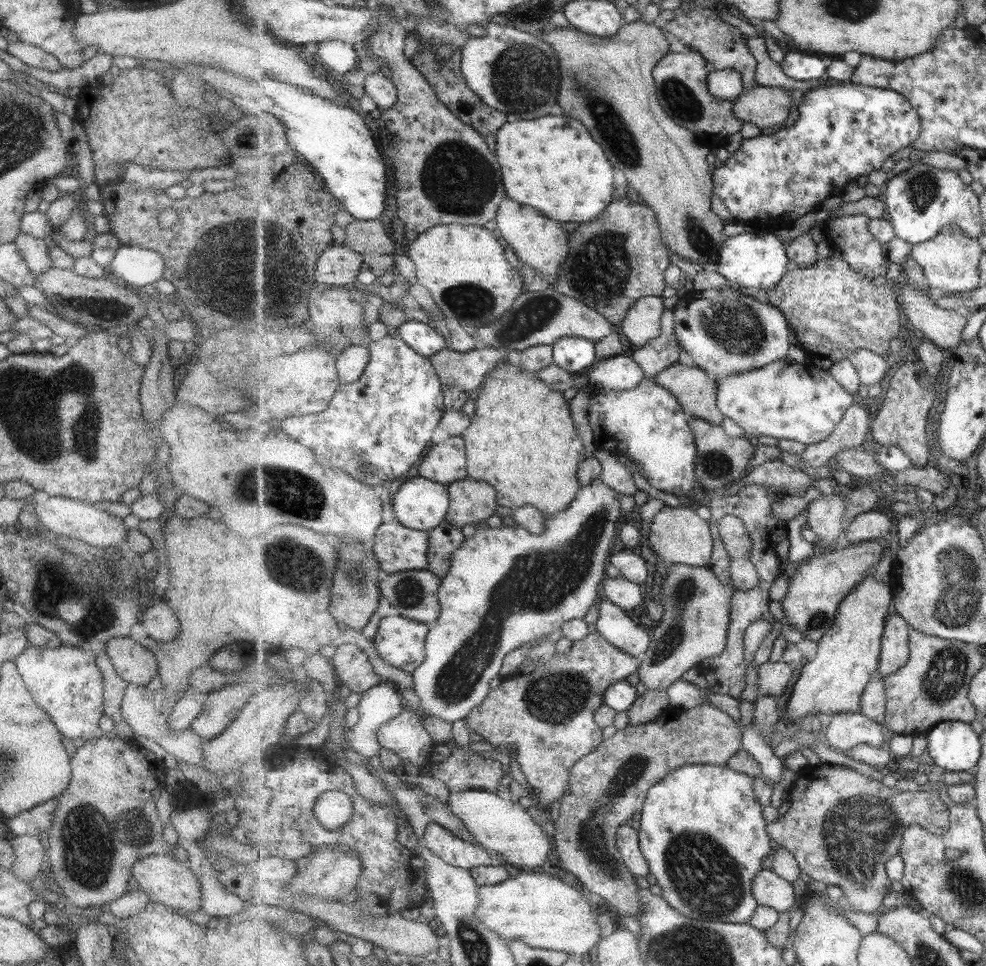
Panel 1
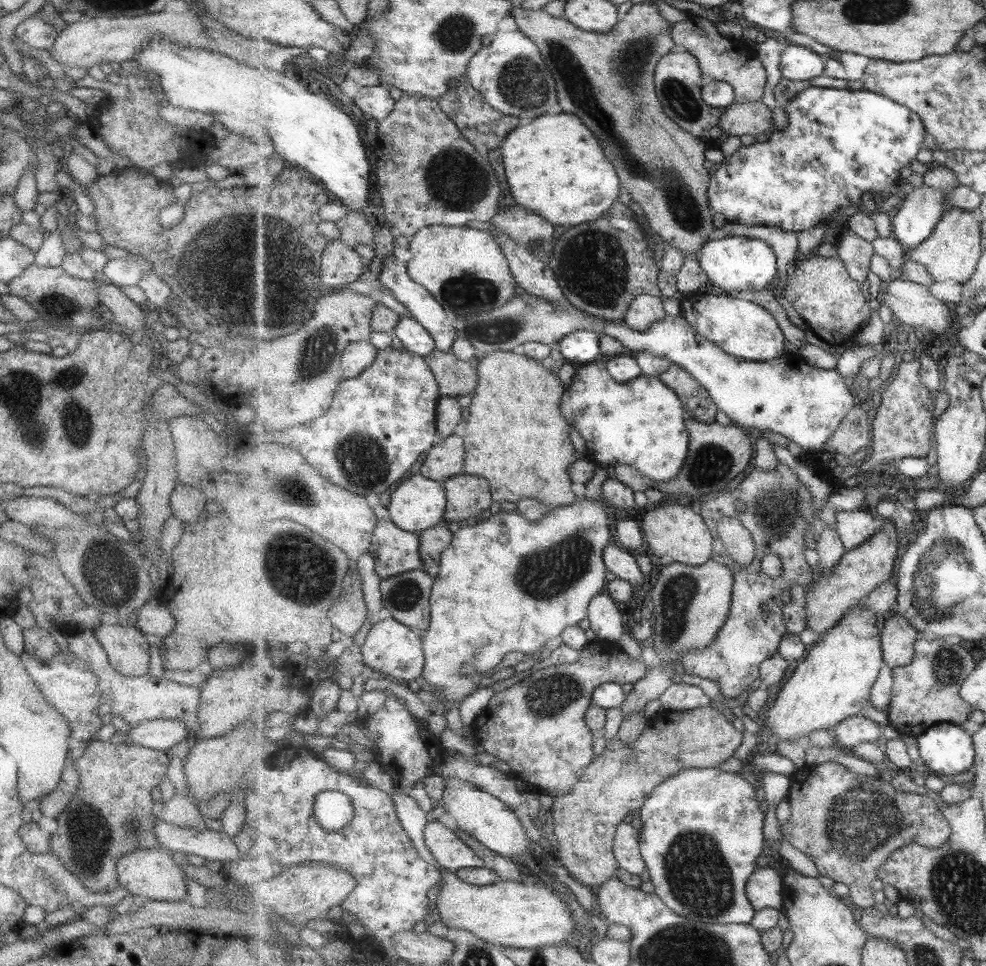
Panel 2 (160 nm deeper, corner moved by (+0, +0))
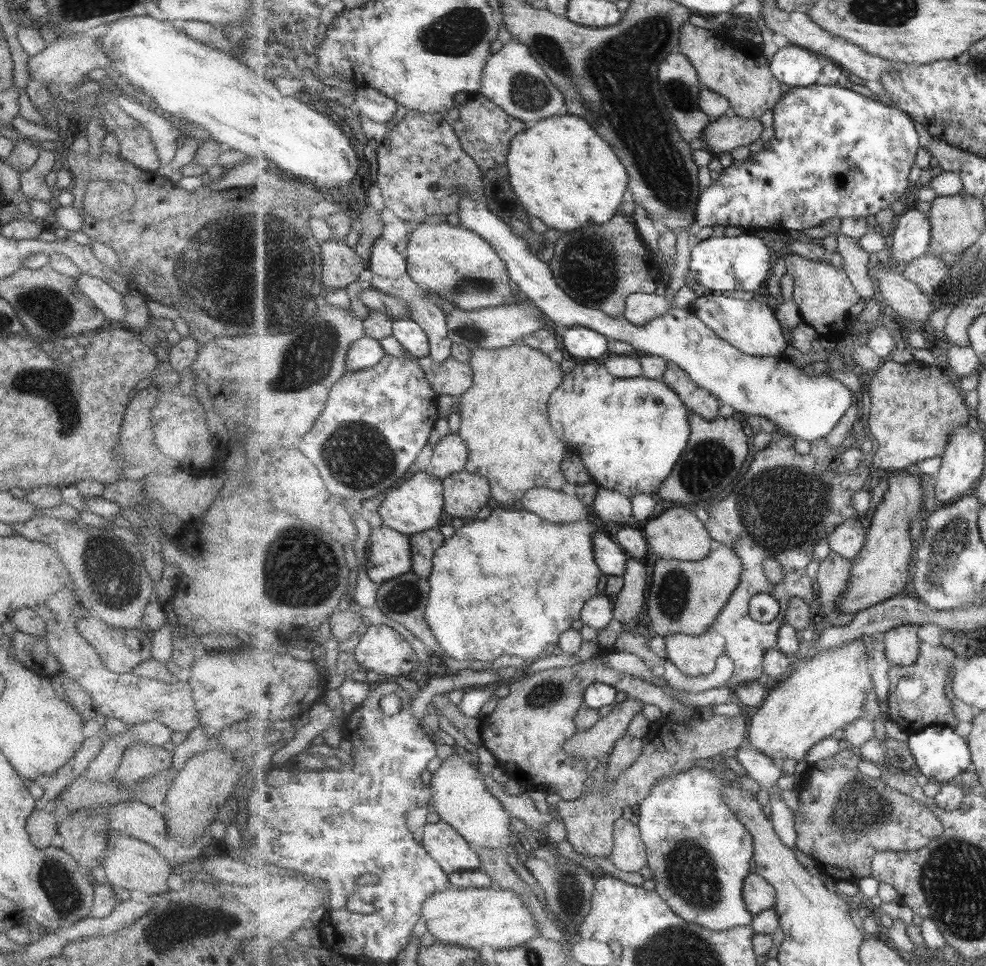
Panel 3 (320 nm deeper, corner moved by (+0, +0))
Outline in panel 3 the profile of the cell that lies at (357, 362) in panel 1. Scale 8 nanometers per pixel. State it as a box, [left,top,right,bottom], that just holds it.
[347,336,385,373]

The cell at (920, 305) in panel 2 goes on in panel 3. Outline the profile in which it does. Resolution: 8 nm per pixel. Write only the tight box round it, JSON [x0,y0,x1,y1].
[873,266,935,320]

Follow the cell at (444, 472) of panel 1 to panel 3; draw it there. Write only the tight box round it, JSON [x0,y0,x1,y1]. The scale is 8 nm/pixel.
[425,432,470,479]

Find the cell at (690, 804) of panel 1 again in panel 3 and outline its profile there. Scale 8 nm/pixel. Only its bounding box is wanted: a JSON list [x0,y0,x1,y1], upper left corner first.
[637,763,755,932]

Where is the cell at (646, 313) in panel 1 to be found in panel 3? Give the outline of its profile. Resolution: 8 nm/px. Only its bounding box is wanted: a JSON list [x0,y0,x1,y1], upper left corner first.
[623,291,671,327]

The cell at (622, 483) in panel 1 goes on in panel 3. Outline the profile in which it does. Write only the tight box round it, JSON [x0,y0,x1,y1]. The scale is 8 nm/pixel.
[594,487,633,527]

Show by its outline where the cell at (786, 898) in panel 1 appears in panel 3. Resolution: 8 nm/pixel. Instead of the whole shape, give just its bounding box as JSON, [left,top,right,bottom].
[744,872,776,916]

